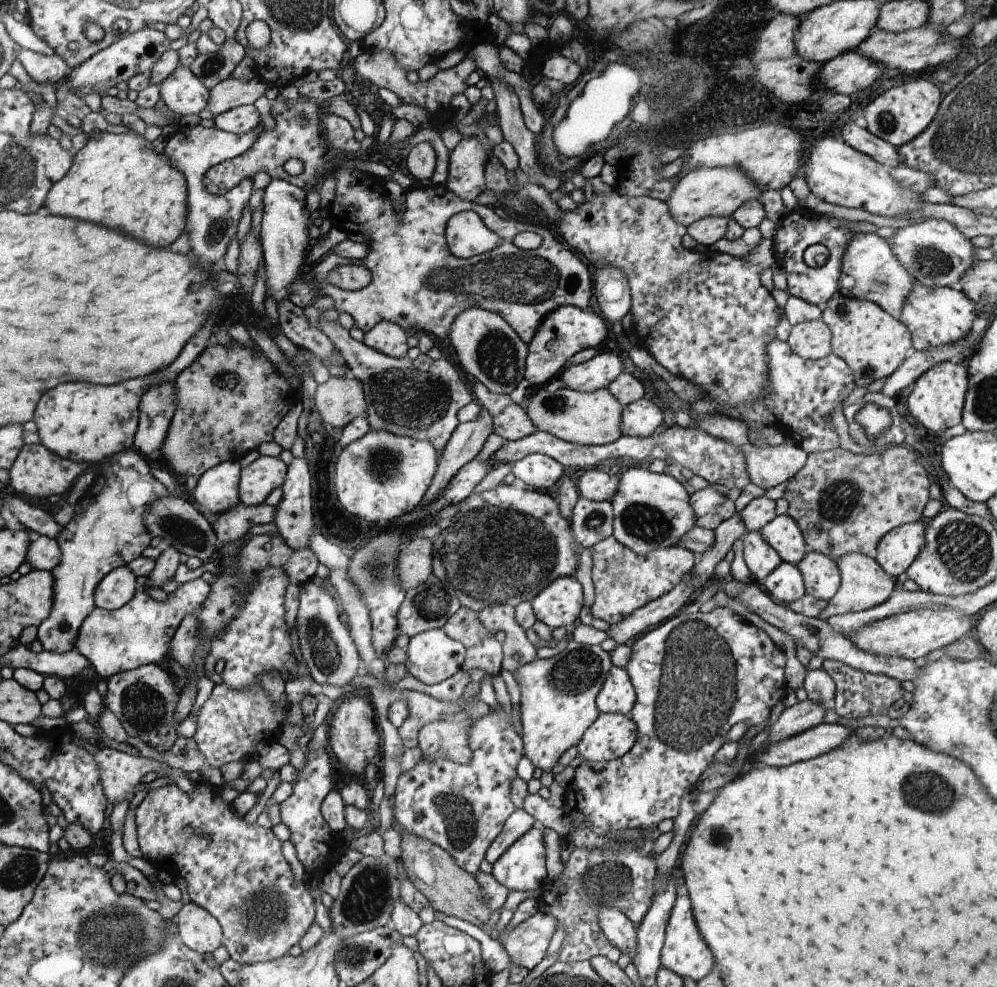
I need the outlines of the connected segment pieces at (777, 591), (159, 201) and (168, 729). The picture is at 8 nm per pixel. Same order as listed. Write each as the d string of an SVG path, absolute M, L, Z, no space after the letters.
M783 561L767 578L764 578L764 588L768 595L777 603L783 605L800 600L806 595L800 570L796 565Z
M129 130L126 134L109 134L98 132L91 136L88 144L81 150L74 151L75 163L67 177L56 182L47 195L43 212L49 215L67 218L80 218L88 222L100 222L102 226L112 226L112 230L120 230L124 234L132 234L132 238L142 240L150 246L170 247L170 244L182 234L187 226L189 210L189 188L187 178L165 153L157 153L152 142L143 135Z
M151 663L117 673L106 682L108 692L103 704L116 714L128 737L140 738L156 752L168 752L179 738L176 732L179 723L174 720L174 712L182 694L182 691L178 690L176 696L176 686L172 682L172 676L164 668L160 668L160 665Z

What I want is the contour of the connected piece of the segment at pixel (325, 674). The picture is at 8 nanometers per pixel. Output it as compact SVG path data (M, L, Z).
M316 575L301 583L295 625L298 628L300 653L313 677L312 682L332 686L348 685L360 666L360 658L356 652L358 646L354 646L355 642L350 638L351 632L340 622L336 602L324 588L320 588L320 580Z

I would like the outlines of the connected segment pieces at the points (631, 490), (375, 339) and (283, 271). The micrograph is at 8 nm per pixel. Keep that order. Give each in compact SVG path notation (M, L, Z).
M643 467L624 472L611 504L614 514L613 537L636 556L648 558L662 547L676 546L695 528L695 508L684 486L672 476L652 474Z
M382 321L364 336L363 343L366 343L372 350L378 350L392 358L400 359L406 356L408 344L406 344L404 330L394 322Z
M272 179L264 189L264 216L262 216L262 232L260 242L266 270L266 294L276 302L288 300L292 294L292 280L300 274L308 252L308 210L306 210L306 192L283 179Z

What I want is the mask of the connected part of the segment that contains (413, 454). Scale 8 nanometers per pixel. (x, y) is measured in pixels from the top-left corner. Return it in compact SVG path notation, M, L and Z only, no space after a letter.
M371 430L341 451L334 470L334 489L342 506L368 523L386 523L423 503L439 467L440 454L428 440Z

